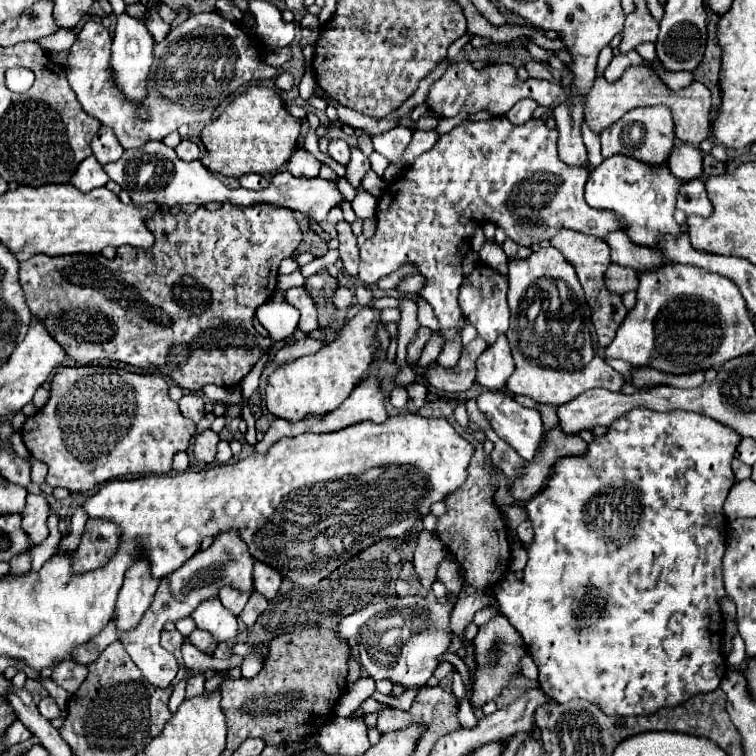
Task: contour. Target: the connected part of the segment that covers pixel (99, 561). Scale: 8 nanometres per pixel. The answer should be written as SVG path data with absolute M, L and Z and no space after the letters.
M90 518L72 554L72 574L84 574L104 566L120 544L120 528L104 518Z

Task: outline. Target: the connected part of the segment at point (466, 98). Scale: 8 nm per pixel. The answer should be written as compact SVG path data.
M462 60L462 62L450 64L448 70L444 72L444 76L430 86L426 104L428 104L428 110L434 112L438 118L452 118L452 116L458 116L460 112L474 114L480 110L486 110L494 116L504 116L522 98L532 98L540 106L552 106L554 98L566 100L568 94L570 94L570 90L560 88L558 82L536 80L536 78L528 78L526 82L518 80L516 68L512 64L498 62L498 64L488 64L478 70L478 68L474 68L472 62Z

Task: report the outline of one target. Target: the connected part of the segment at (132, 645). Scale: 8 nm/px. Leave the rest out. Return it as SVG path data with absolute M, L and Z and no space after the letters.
M224 532L224 534L216 536L214 544L208 550L196 552L176 572L172 572L172 574L168 574L160 580L160 586L154 594L154 600L152 600L150 608L144 612L144 616L142 616L142 620L138 622L136 628L132 628L128 632L120 632L114 624L114 618L112 618L104 626L100 636L96 636L96 640L90 640L94 646L84 646L82 644L82 646L76 646L72 650L72 660L86 666L86 664L94 662L108 644L118 640L126 646L128 654L132 656L132 660L136 662L136 666L142 670L144 678L150 684L154 684L156 688L168 688L172 684L172 680L176 678L178 662L168 650L164 650L160 646L160 632L162 632L164 624L166 622L178 622L178 620L190 616L200 602L204 602L208 598L216 598L218 590L224 584L236 586L240 590L250 590L252 588L252 566L254 566L252 556L250 556L246 544L240 540L238 532Z

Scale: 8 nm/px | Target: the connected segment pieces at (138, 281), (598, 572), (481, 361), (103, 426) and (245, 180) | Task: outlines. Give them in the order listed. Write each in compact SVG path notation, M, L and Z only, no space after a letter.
M222 204L222 208L218 208L216 212L210 212L206 208L200 208L200 212L204 212L204 220L200 220L200 230L196 232L196 222L190 224L186 214L154 214L148 216L146 226L148 230L154 234L156 242L152 248L148 250L140 250L140 248L128 248L128 246L120 246L116 252L114 260L104 258L102 254L72 254L72 256L32 256L30 260L26 260L24 264L20 264L20 286L24 290L26 296L26 304L32 312L32 316L36 320L44 322L46 332L64 348L66 356L72 358L74 362L90 362L90 360L100 360L100 358L110 358L110 360L118 360L118 362L126 362L132 364L136 368L144 368L144 370L152 370L152 366L164 374L170 376L180 388L196 392L202 390L206 384L216 384L222 388L234 388L242 382L242 378L252 370L252 366L258 362L258 358L266 352L266 348L270 346L268 338L262 338L254 326L252 326L252 316L246 316L248 312L256 312L256 306L264 304L276 290L276 280L278 280L278 266L284 258L290 258L292 252L296 250L296 246L302 240L302 232L298 228L298 222L292 214L292 210L276 206L276 204L252 204L252 206L236 206L236 204Z
M636 408L628 416L624 416L624 420L616 420L616 424L608 428L606 436L594 438L594 442L588 444L588 456L580 456L580 460L560 460L544 492L524 504L536 532L534 542L528 548L524 578L516 580L504 576L500 584L496 584L494 594L502 614L508 616L510 624L520 632L524 644L528 646L528 652L540 670L538 684L552 700L564 704L568 700L582 698L598 704L600 710L608 716L646 716L662 706L682 704L684 700L688 700L688 696L696 696L696 692L712 692L720 686L722 668L726 662L722 654L724 620L720 614L720 598L726 596L722 580L722 556L726 550L726 520L722 504L732 484L736 482L730 462L734 458L738 442L740 436L728 432L724 424L708 420L708 416L684 410L654 412L648 408Z
M500 334L498 340L480 354L476 366L478 366L476 374L478 384L482 384L488 390L502 390L506 386L508 376L514 372L514 360L504 334Z
M60 366L50 382L50 398L42 410L26 418L20 430L32 458L48 466L46 482L70 492L86 492L94 486L126 474L168 474L176 452L186 452L196 424L180 414L178 402L168 396L168 384L160 376L132 374L112 366Z
M244 174L244 176L240 176L238 178L240 180L240 186L242 188L248 188L248 190L264 190L270 182L264 178L264 176L260 176L260 174Z

